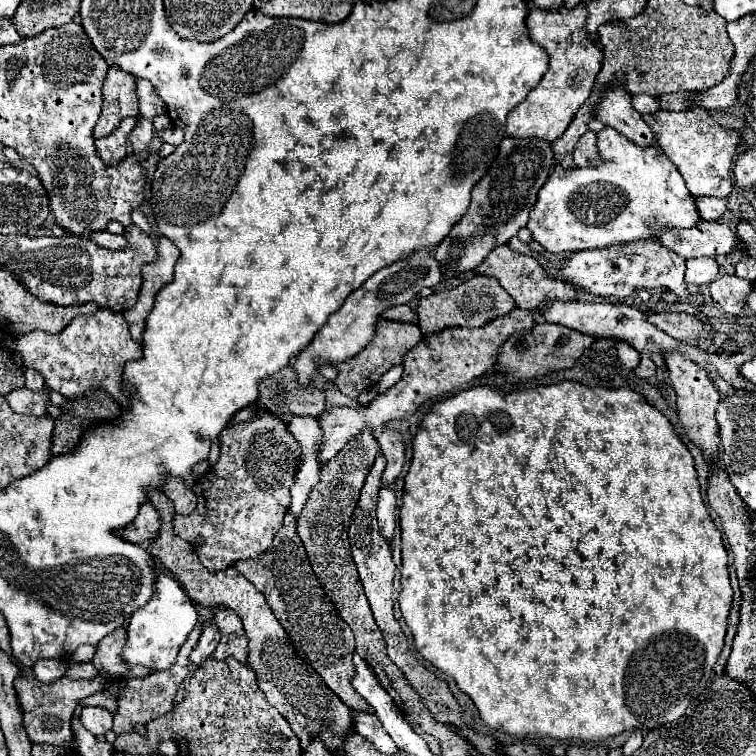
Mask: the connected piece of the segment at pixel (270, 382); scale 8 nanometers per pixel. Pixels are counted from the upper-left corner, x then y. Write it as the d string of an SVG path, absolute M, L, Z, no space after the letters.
M290 365L260 383L258 403L264 413L280 419L284 419L286 413L296 417L318 417L318 413L326 409L324 391L314 385L300 385L296 371Z

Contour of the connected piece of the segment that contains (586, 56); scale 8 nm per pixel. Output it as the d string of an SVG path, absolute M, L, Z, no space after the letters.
M582 3L572 9L532 9L528 13L526 25L530 29L530 37L550 55L550 67L526 99L510 111L506 123L506 133L510 137L540 137L552 143L568 129L580 105L590 97L594 79L602 67L602 49L586 33L586 17L588 11Z

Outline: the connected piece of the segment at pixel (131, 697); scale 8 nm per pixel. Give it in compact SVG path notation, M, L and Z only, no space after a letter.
M196 623L194 631L188 635L186 643L182 645L182 651L178 651L178 659L174 661L174 667L170 667L166 671L150 673L144 679L124 679L122 681L122 691L120 691L120 697L118 697L118 709L114 713L114 729L112 729L112 731L116 731L116 735L130 733L130 731L134 731L136 725L146 725L148 721L168 713L174 707L176 691L188 675L188 655L196 647L196 643L200 639L200 633L202 633L202 627L204 627L202 623Z

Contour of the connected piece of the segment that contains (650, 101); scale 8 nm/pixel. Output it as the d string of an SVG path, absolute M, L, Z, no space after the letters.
M634 95L632 97L632 105L634 105L634 109L638 111L638 113L654 113L654 111L658 111L660 107L658 107L658 101L656 101L656 97L650 97L650 95Z

